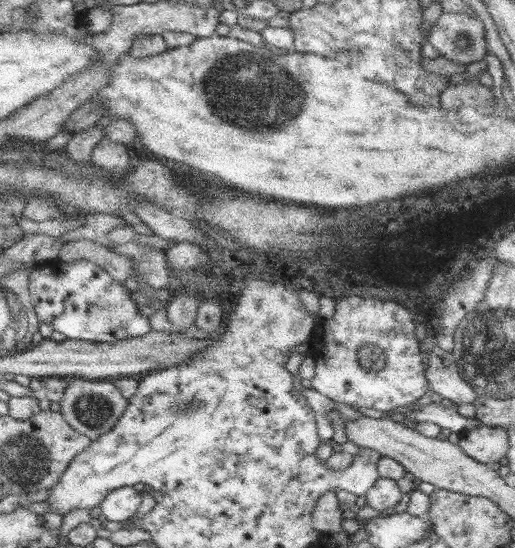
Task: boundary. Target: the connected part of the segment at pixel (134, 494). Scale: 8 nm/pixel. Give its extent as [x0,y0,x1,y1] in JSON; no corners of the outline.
[99,486,143,522]

